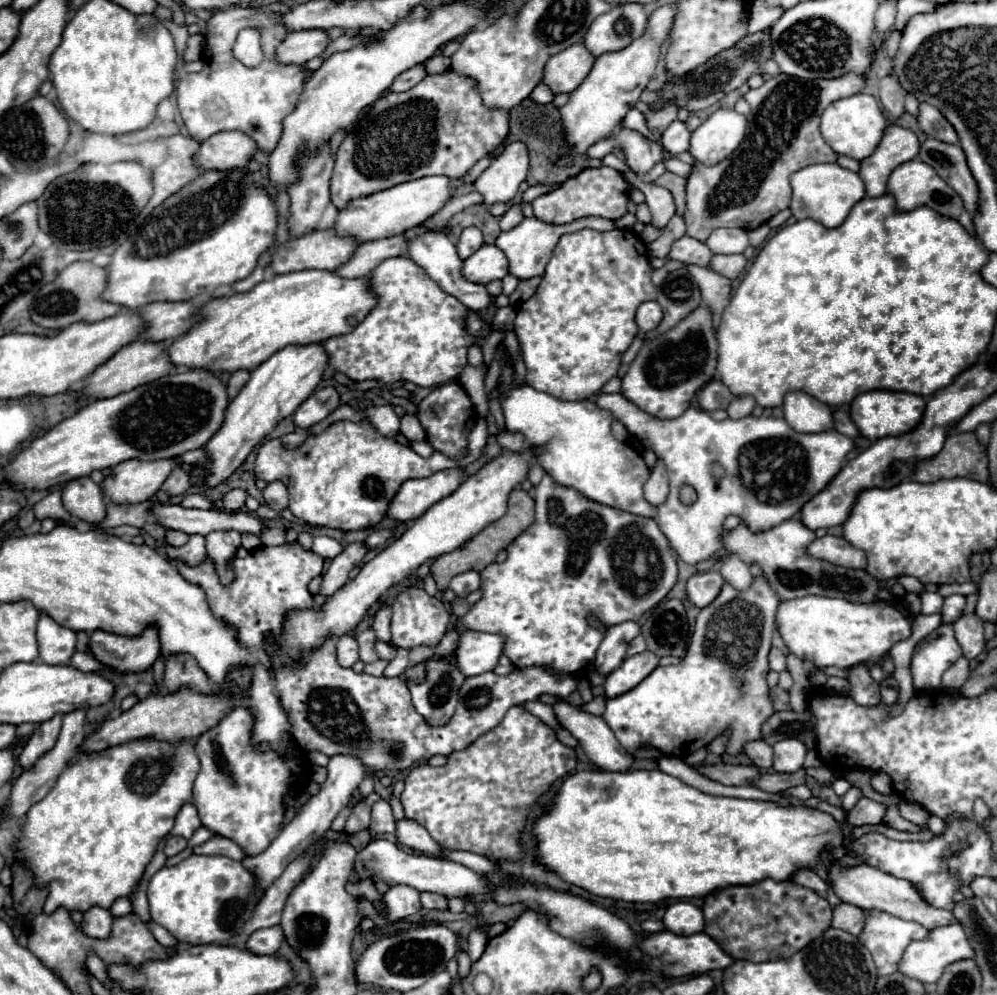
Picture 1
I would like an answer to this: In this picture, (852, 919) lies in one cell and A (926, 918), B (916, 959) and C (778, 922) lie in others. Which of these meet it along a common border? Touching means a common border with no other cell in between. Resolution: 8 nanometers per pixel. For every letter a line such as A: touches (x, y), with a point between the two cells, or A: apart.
A: touches (853, 904)
B: apart
C: touches (832, 917)

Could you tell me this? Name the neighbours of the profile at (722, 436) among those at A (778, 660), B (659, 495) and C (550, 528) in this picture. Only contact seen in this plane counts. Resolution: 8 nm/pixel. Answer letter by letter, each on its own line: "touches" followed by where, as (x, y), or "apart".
A: apart
B: touches (667, 480)
C: touches (665, 538)

